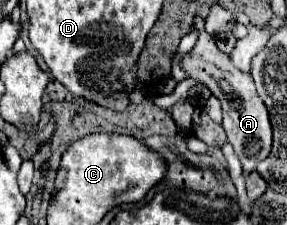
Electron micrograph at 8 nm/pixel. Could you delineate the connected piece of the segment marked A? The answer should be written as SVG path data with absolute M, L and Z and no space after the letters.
M195 18L193 27L199 31L199 38L193 51L181 59L181 65L189 77L205 83L209 87L209 91L221 101L223 127L227 131L227 139L233 145L233 149L243 165L243 173L251 173L257 167L257 163L261 163L269 155L269 149L271 149L269 113L265 109L265 103L261 101L261 97L255 91L251 75L233 67L229 57L217 49L215 39L205 31L203 19Z

